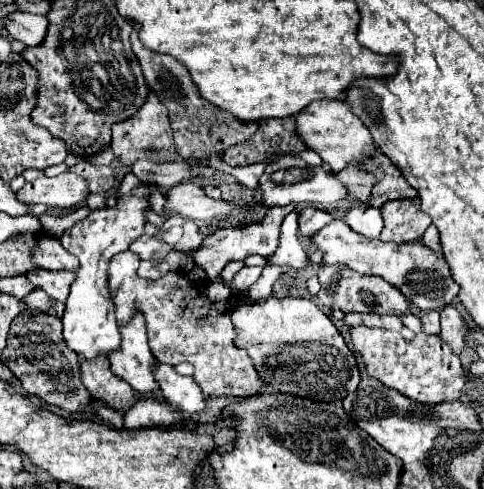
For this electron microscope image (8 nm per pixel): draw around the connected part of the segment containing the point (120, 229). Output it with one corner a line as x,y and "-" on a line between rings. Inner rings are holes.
139,188
127,196
121,196
115,208
101,208
89,212
89,216
69,230
63,232
61,244
63,248
79,258
79,270
77,278
71,284
71,294
67,298
67,308
63,314
63,336
67,340
67,346
83,354
87,360
97,356
107,356
115,348
119,348
121,336
115,320
115,306
107,290
107,264
109,258
127,250
129,244
143,234
145,216
143,210
149,206
147,202
147,190

